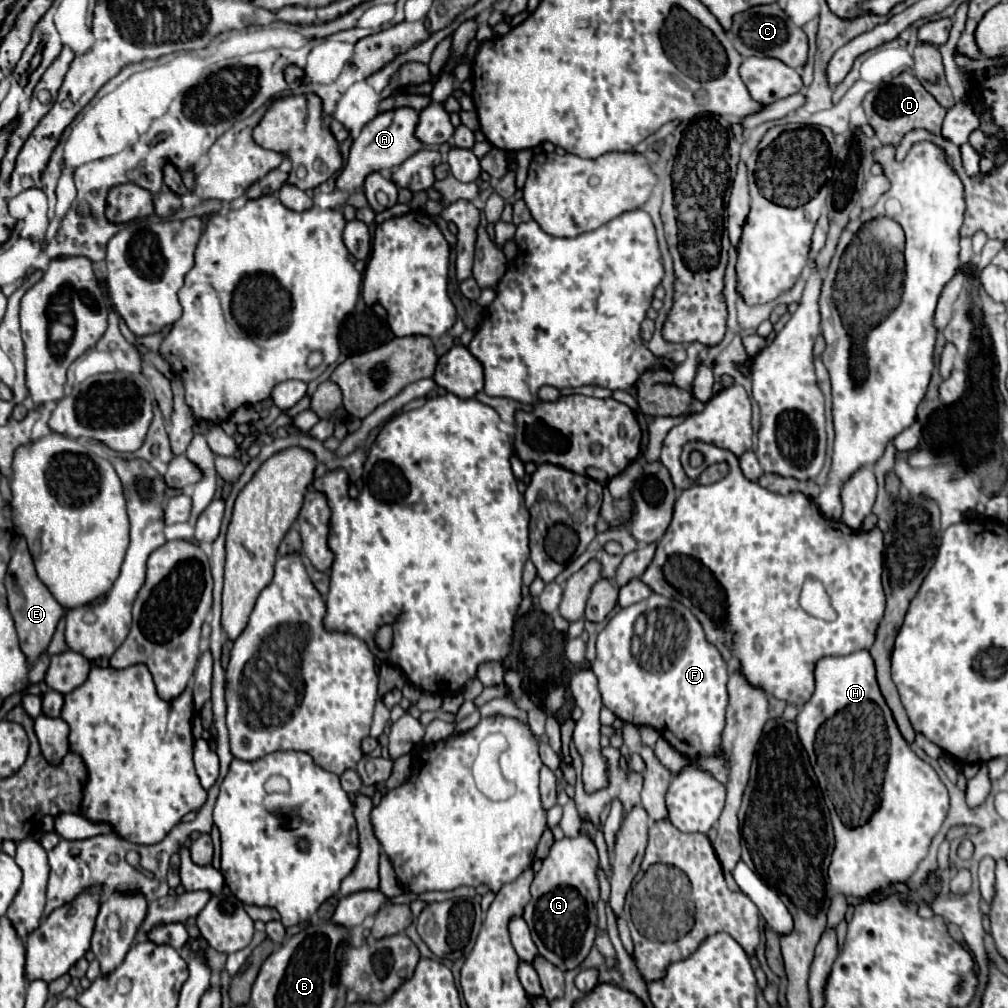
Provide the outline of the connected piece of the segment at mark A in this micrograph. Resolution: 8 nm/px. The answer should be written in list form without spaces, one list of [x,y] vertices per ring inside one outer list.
[[[395,108],[383,114],[377,114],[359,134],[359,138],[353,142],[349,150],[347,164],[343,172],[335,180],[335,188],[341,192],[355,192],[363,186],[365,178],[371,172],[379,172],[385,168],[399,166],[405,162],[411,154],[415,154],[423,144],[415,138],[415,122],[419,122],[419,114],[413,108]]]

